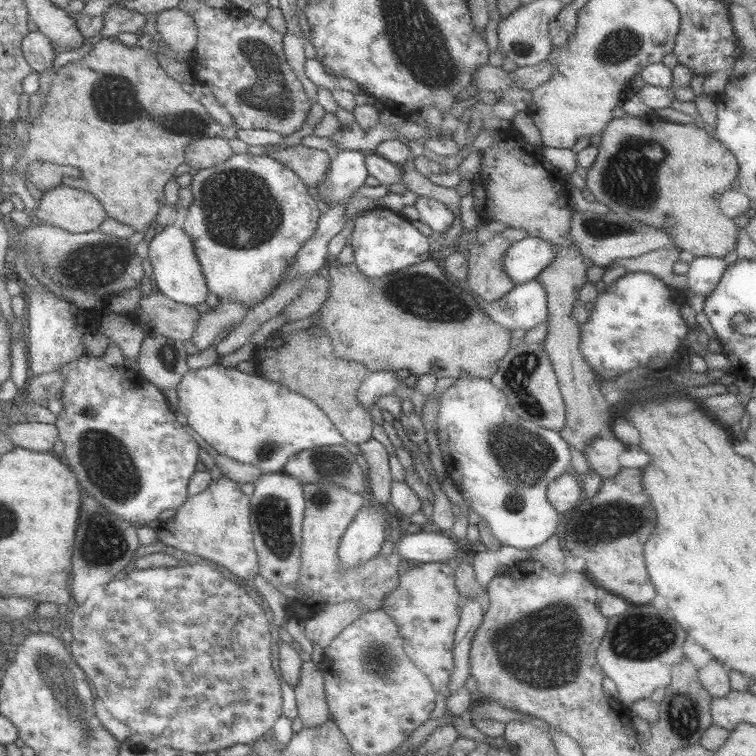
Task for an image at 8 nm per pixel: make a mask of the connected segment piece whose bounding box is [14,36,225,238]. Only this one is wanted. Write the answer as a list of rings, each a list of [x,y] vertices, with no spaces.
[[[119,36],[103,38],[83,59],[71,62],[59,69],[58,79],[56,79],[55,86],[52,87],[52,93],[47,96],[47,105],[44,107],[42,115],[32,124],[29,146],[18,156],[14,168],[18,176],[24,178],[24,180],[28,177],[31,165],[38,161],[78,168],[82,172],[82,177],[80,182],[74,182],[76,188],[91,192],[94,196],[97,196],[108,211],[108,216],[118,219],[130,227],[134,227],[134,229],[138,231],[138,238],[140,238],[151,228],[152,224],[158,220],[160,210],[169,204],[167,197],[168,183],[172,180],[174,174],[178,172],[178,168],[180,168],[184,162],[187,162],[187,148],[190,144],[194,141],[205,139],[206,137],[223,136],[224,128],[225,127],[208,112],[208,108],[200,102],[194,93],[188,94],[188,92],[184,90],[182,82],[169,75],[169,72],[160,62],[158,53],[152,53],[146,50],[146,48],[140,47],[140,45],[127,45]]]

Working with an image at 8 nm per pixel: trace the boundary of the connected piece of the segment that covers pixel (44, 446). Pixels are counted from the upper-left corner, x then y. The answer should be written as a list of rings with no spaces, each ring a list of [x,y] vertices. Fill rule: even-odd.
[[[44,422],[21,423],[8,431],[17,447],[37,452],[54,452],[54,446],[61,440],[61,431],[56,424]]]

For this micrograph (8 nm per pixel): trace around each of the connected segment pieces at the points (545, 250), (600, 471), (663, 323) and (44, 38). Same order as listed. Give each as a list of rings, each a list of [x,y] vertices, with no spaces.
[[[525,237],[505,254],[505,267],[517,284],[534,280],[555,257],[555,246],[544,238]]]
[[[598,437],[586,446],[584,457],[591,471],[603,478],[610,478],[622,470],[619,458],[626,449],[627,445],[622,444],[617,438],[603,440]]]
[[[626,272],[626,274],[622,275],[618,280],[607,285],[603,293],[600,293],[597,297],[597,300],[595,301],[596,306],[594,309],[592,309],[592,311],[590,311],[591,315],[588,322],[582,324],[583,332],[581,335],[581,351],[583,352],[583,355],[586,356],[586,360],[588,360],[591,364],[591,367],[593,368],[598,380],[605,381],[606,379],[616,378],[621,374],[628,372],[628,370],[638,368],[638,366],[648,366],[650,359],[654,358],[655,356],[656,358],[661,358],[665,363],[672,362],[674,352],[676,352],[676,350],[680,350],[683,340],[690,329],[686,323],[686,320],[680,313],[682,306],[687,302],[687,297],[688,291],[670,286],[649,272]]]
[[[42,31],[28,34],[23,49],[26,58],[36,71],[43,73],[48,67],[56,64],[58,50],[55,50],[53,38]]]

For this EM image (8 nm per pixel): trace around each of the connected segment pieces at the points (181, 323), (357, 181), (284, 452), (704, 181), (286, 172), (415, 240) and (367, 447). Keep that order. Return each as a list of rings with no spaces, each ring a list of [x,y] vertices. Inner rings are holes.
[[[153,292],[148,297],[142,298],[136,311],[130,313],[129,316],[134,318],[140,326],[143,326],[147,332],[147,338],[167,336],[185,342],[193,340],[203,314],[198,311],[198,308],[174,300],[167,294]]]
[[[343,150],[334,153],[328,179],[316,186],[332,205],[352,197],[366,185],[371,172],[367,165],[368,151]]]
[[[218,362],[213,365],[195,364],[180,383],[178,395],[180,410],[187,417],[189,425],[218,453],[258,466],[266,473],[285,472],[290,460],[306,450],[344,445],[348,442],[321,405],[309,396],[294,392],[286,385],[260,373],[249,374]]]
[[[625,113],[620,118],[610,119],[601,132],[599,153],[587,170],[585,183],[596,201],[605,204],[613,212],[666,230],[675,246],[682,251],[686,250],[694,257],[710,255],[724,258],[728,252],[735,250],[740,227],[733,218],[723,213],[717,199],[732,189],[732,182],[738,173],[739,164],[734,154],[697,124],[674,123],[654,114],[632,116]],[[666,216],[673,216],[676,224],[666,228]]]
[[[235,154],[224,164],[199,169],[190,186],[196,200],[188,209],[185,230],[197,244],[197,253],[205,268],[209,287],[220,299],[246,303],[252,310],[282,284],[283,276],[298,253],[312,236],[318,234],[323,215],[318,200],[312,196],[308,184],[298,172],[269,154]]]
[[[376,206],[375,209],[363,211],[357,218],[356,230],[351,239],[355,262],[368,276],[374,278],[382,278],[391,272],[401,271],[432,258],[432,242],[422,232],[422,228],[416,228],[399,211],[386,207]]]
[[[370,440],[360,445],[366,459],[370,461],[370,482],[372,482],[372,497],[370,502],[384,506],[392,505],[393,477],[390,452],[380,440]]]

